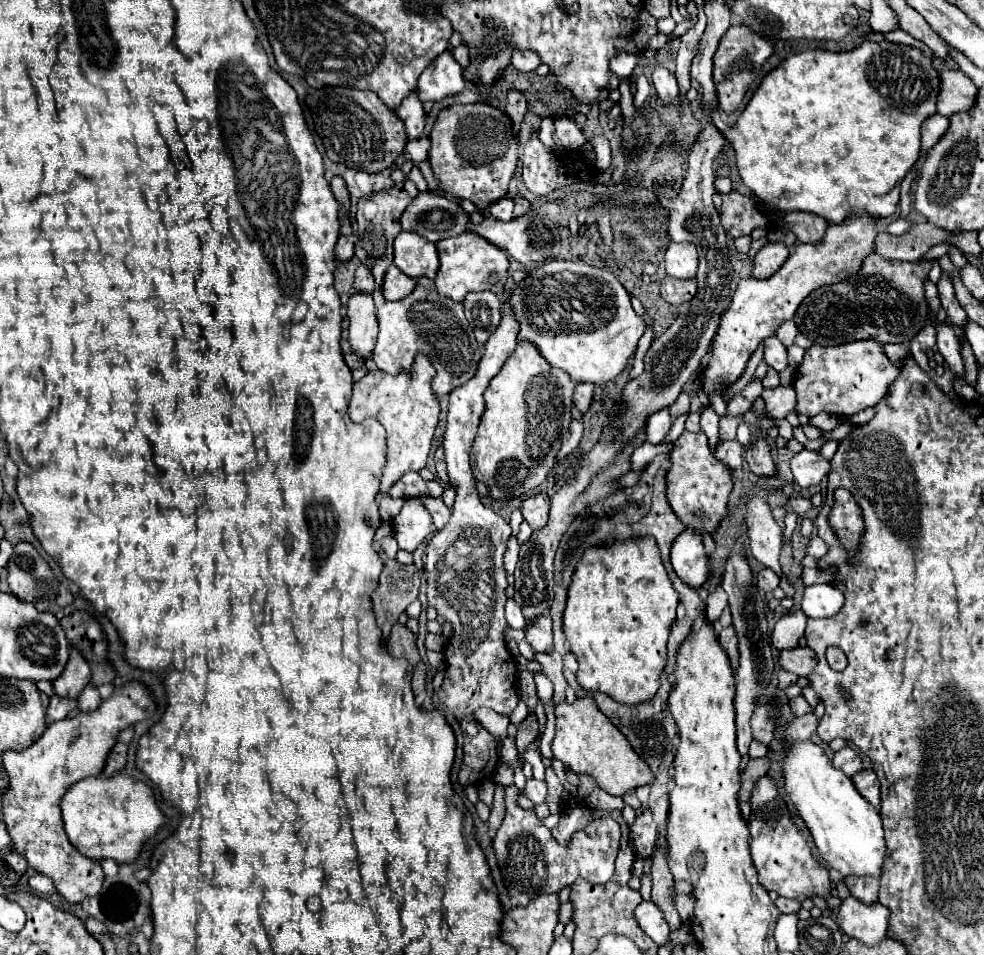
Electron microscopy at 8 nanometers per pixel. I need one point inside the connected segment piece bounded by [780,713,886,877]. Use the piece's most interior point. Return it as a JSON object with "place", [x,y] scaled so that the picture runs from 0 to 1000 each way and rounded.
{"place":[861,869]}

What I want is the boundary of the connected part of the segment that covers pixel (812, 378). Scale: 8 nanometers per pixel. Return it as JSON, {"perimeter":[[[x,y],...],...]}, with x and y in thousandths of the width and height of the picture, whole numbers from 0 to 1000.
{"perimeter":[[[866,357],[850,363],[825,361],[817,372],[815,382],[809,386],[809,430],[819,437],[827,437],[831,432],[868,435],[882,426],[890,426],[913,393],[915,382],[904,378],[896,368],[896,361],[890,357]]]}

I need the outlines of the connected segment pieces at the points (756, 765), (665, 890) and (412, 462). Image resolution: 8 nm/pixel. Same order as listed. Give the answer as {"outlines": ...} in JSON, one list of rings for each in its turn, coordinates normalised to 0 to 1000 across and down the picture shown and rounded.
{"outlines":[[[[774,793],[774,795],[762,795],[758,805],[754,807],[754,826],[752,826],[752,839],[760,839],[766,820],[780,807],[783,803],[783,795]]],[[[673,881],[663,895],[663,943],[675,956],[681,975],[687,975],[693,969],[691,958],[685,952],[685,939],[685,920],[677,904],[677,881]]],[[[427,370],[419,382],[419,395],[404,391],[400,397],[388,397],[388,388],[382,386],[360,401],[360,412],[354,422],[358,443],[368,443],[372,437],[384,439],[394,458],[394,483],[386,504],[386,516],[392,516],[413,493],[427,493],[433,487],[447,432],[447,422],[437,407],[439,395],[441,384],[437,376]]]]}

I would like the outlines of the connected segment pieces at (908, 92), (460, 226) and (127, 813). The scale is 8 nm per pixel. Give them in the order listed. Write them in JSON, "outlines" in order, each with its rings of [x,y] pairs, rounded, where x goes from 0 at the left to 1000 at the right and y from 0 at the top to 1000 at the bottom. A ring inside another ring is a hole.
{"outlines":[[[[878,43],[876,47],[872,47],[866,53],[858,53],[858,55],[843,55],[843,53],[833,53],[833,51],[821,51],[815,53],[811,58],[801,60],[799,64],[795,64],[787,74],[783,74],[776,85],[772,87],[770,95],[766,97],[766,102],[762,104],[762,108],[758,110],[758,114],[754,116],[754,120],[750,123],[748,133],[738,133],[734,139],[738,141],[738,146],[744,150],[744,154],[748,156],[748,166],[750,166],[750,179],[752,185],[756,190],[756,194],[760,194],[766,204],[776,210],[783,217],[795,219],[795,221],[821,221],[821,223],[829,223],[833,227],[837,227],[843,234],[858,234],[858,229],[862,225],[870,225],[870,223],[882,223],[884,227],[907,227],[911,223],[911,215],[913,208],[911,202],[907,202],[902,206],[904,200],[909,200],[915,190],[921,185],[921,181],[929,175],[929,171],[935,166],[935,131],[947,123],[951,118],[951,102],[955,97],[955,79],[947,68],[947,62],[941,60],[935,51],[931,49],[923,49],[923,47],[915,47],[915,45],[904,45],[904,43]]],[[[435,200],[421,206],[421,210],[411,219],[407,231],[411,242],[421,242],[443,254],[447,250],[470,246],[478,229],[463,210]]],[[[120,809],[116,814],[89,814],[79,820],[75,820],[65,837],[63,837],[63,858],[65,868],[71,879],[71,883],[89,899],[116,899],[120,904],[134,904],[140,899],[144,885],[150,883],[167,864],[169,855],[163,849],[154,824],[150,824],[146,818],[138,818],[128,809]]]]}

